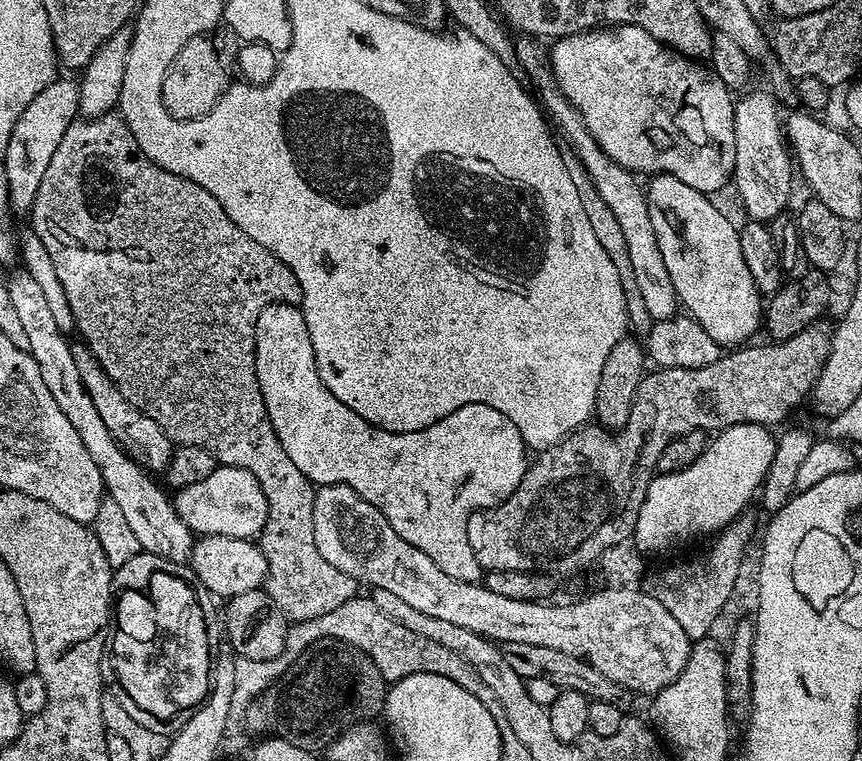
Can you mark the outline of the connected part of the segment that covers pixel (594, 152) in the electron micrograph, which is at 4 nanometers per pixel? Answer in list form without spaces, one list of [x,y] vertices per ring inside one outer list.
[[[532,38],[521,40],[524,41],[516,44],[516,56],[520,60],[520,65],[524,67],[524,76],[536,83],[536,88],[540,91],[538,100],[543,111],[547,113],[550,120],[550,115],[552,115],[553,122],[560,127],[560,132],[564,135],[563,139],[578,154],[582,166],[586,166],[598,194],[602,194],[602,202],[606,202],[606,206],[614,214],[614,219],[618,222],[618,227],[626,238],[626,250],[630,253],[630,267],[634,270],[634,278],[638,278],[638,290],[646,301],[646,310],[650,310],[653,321],[669,320],[672,316],[677,315],[678,301],[674,282],[670,282],[666,262],[663,261],[662,253],[658,250],[658,238],[654,238],[654,226],[650,223],[650,210],[645,189],[636,181],[639,179],[633,173],[618,166],[618,162],[610,159],[602,150],[602,146],[598,146],[598,142],[594,142],[594,138],[590,134],[590,130],[586,130],[582,118],[572,109],[568,99],[556,87],[556,81],[552,79],[551,67],[546,63],[545,57],[544,60],[540,57],[540,52],[536,49],[537,41]]]

